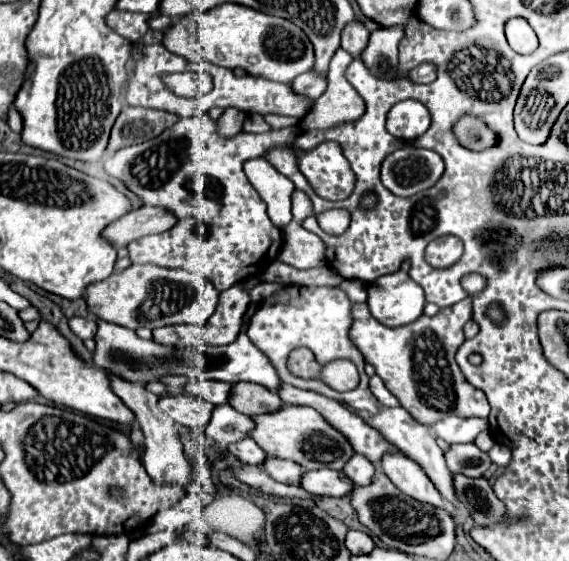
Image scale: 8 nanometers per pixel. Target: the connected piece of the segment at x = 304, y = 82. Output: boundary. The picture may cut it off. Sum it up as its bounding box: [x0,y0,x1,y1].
[291,71,327,101]

